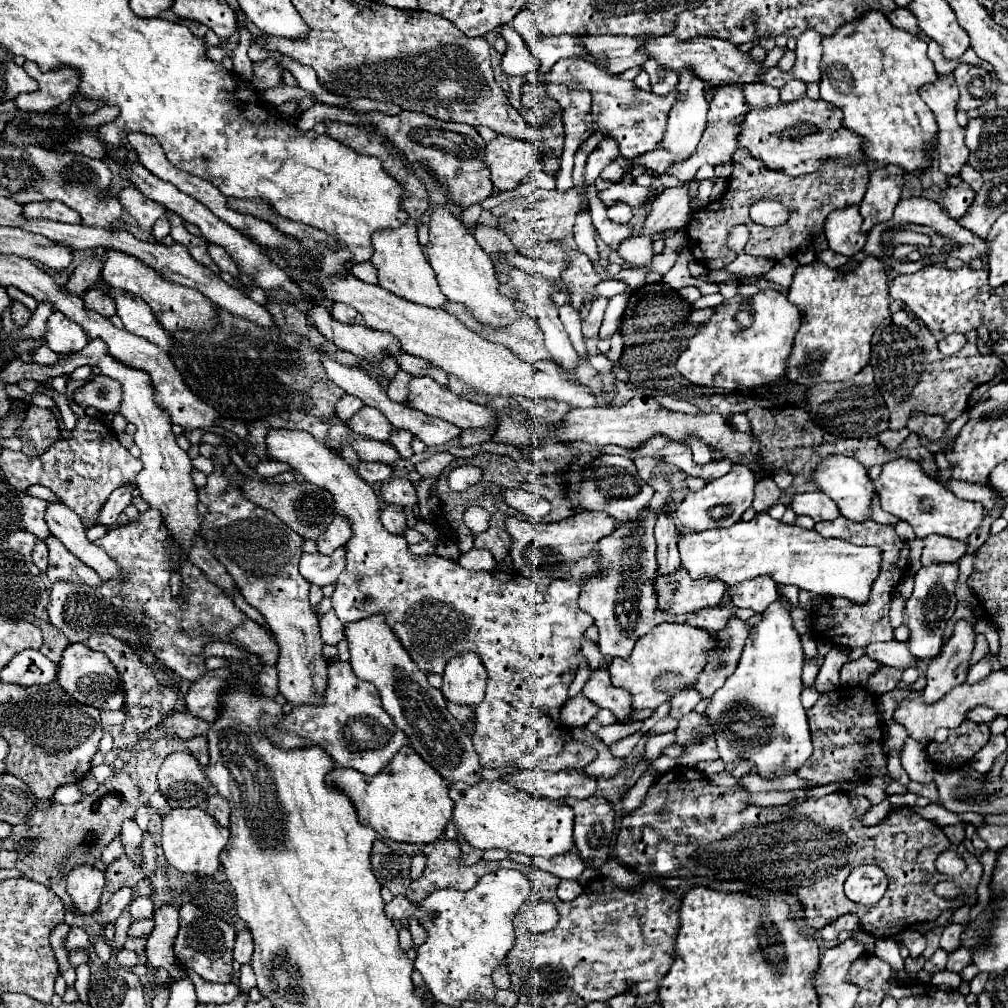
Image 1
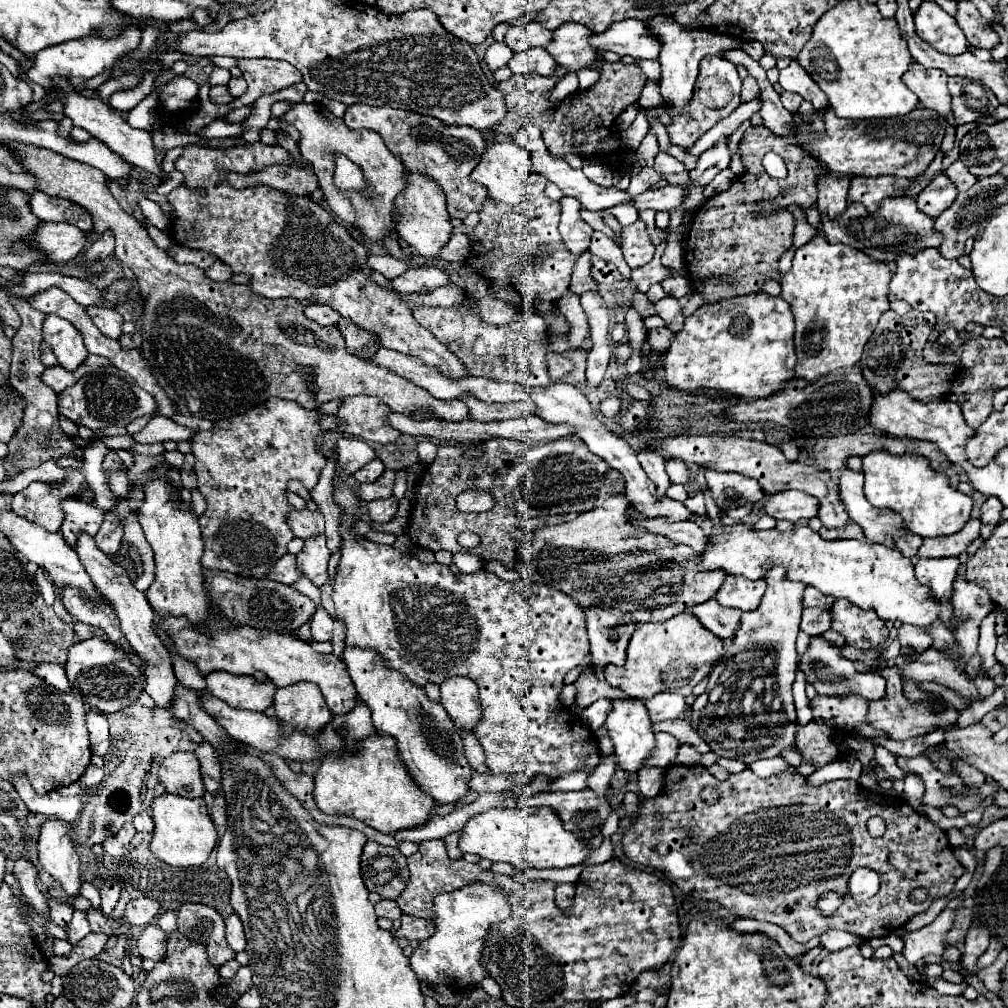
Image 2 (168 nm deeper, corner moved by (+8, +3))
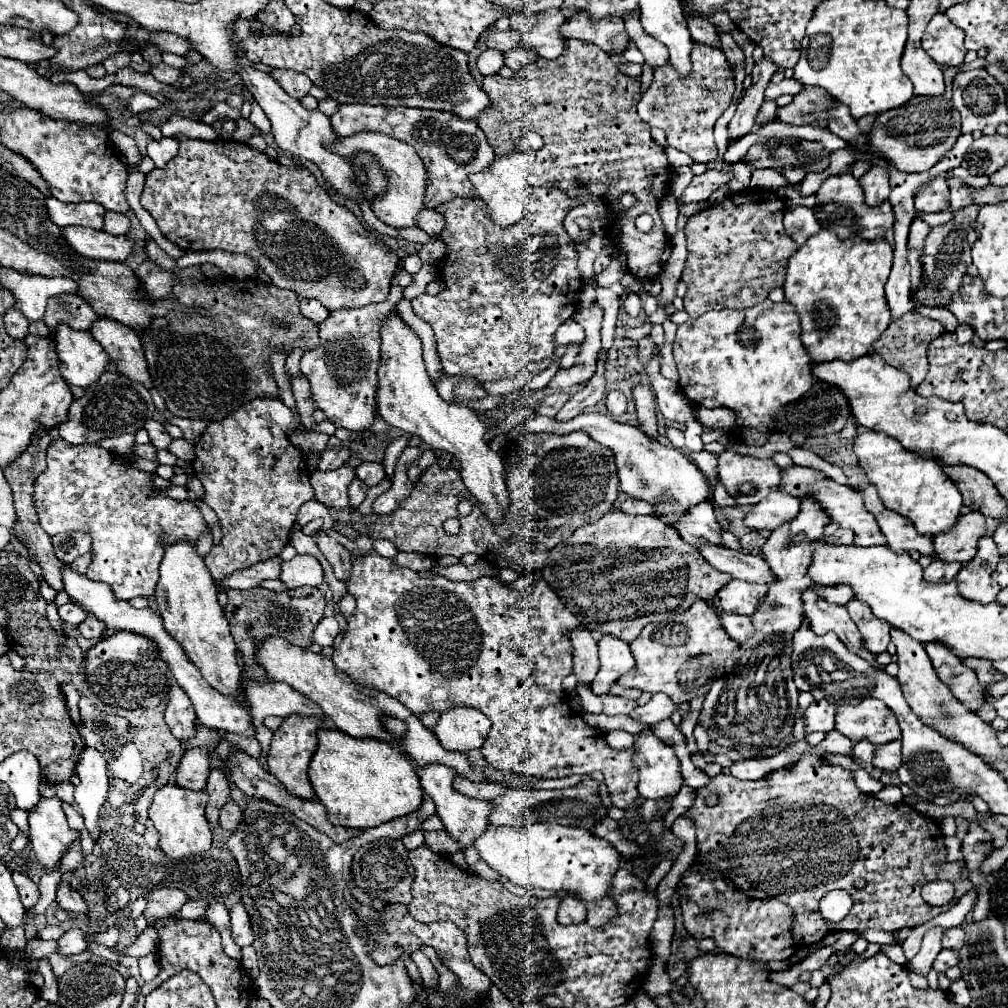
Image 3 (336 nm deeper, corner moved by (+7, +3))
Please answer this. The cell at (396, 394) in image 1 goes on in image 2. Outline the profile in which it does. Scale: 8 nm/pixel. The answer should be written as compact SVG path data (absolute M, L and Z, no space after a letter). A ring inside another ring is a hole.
M350 397L342 401L336 415L338 425L332 431L348 433L374 443L394 443L400 437L400 431L388 423L388 413L390 407L374 397Z

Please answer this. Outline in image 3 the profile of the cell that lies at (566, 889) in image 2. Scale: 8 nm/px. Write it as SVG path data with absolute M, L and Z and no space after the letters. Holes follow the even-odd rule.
M565 895L565 897L561 899L557 919L559 919L559 923L563 923L563 925L585 921L585 907L583 907L583 903L581 903L577 897L573 897L573 895Z

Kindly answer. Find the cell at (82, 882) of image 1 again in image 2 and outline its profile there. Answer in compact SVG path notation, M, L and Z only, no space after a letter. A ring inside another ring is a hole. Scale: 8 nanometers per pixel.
M46 819L38 837L38 863L62 883L68 895L80 891L80 859L72 843L72 827L64 819Z

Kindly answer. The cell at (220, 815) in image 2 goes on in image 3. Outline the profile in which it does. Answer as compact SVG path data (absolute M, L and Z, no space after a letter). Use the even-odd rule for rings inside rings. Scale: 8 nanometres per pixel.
M229 799L227 805L223 805L219 815L219 825L227 831L235 831L235 827L241 823L241 807Z

